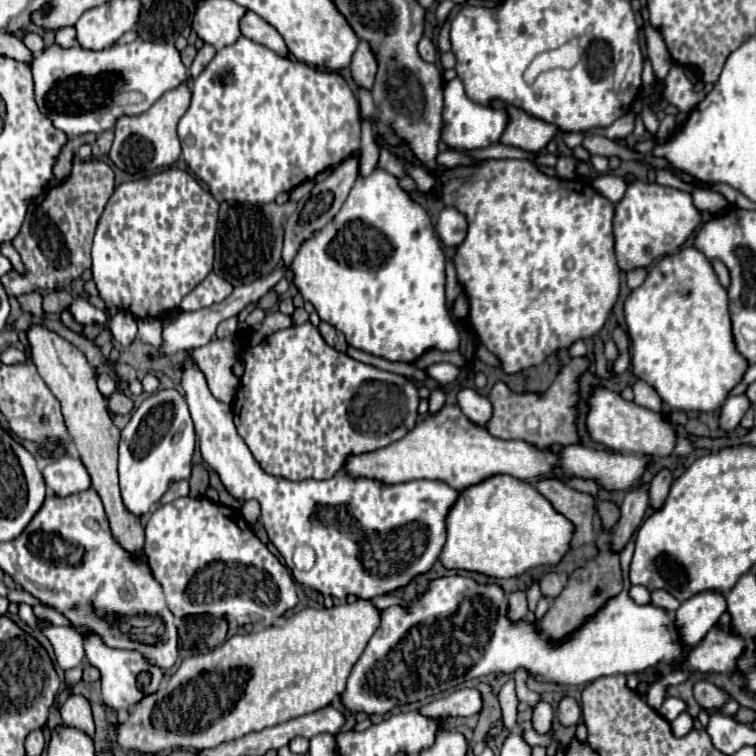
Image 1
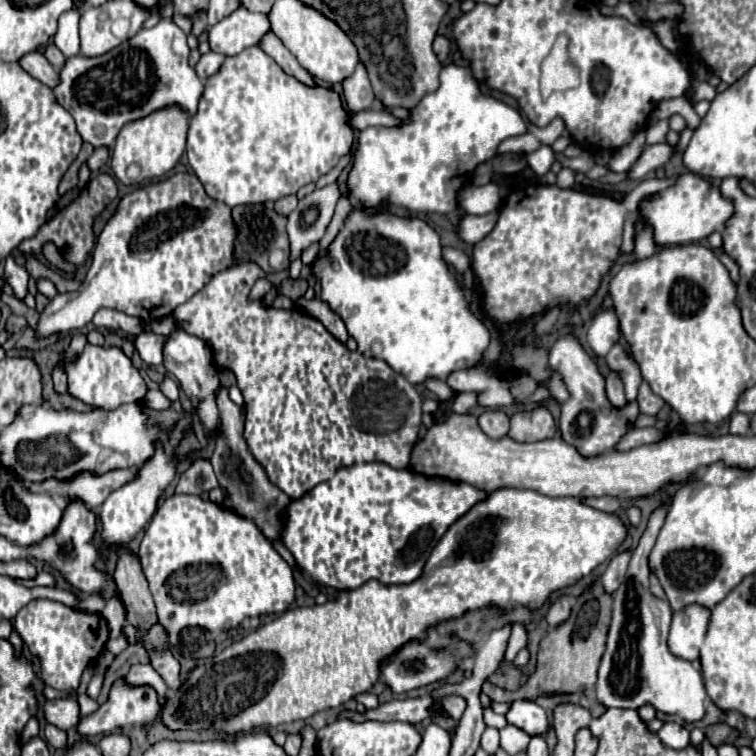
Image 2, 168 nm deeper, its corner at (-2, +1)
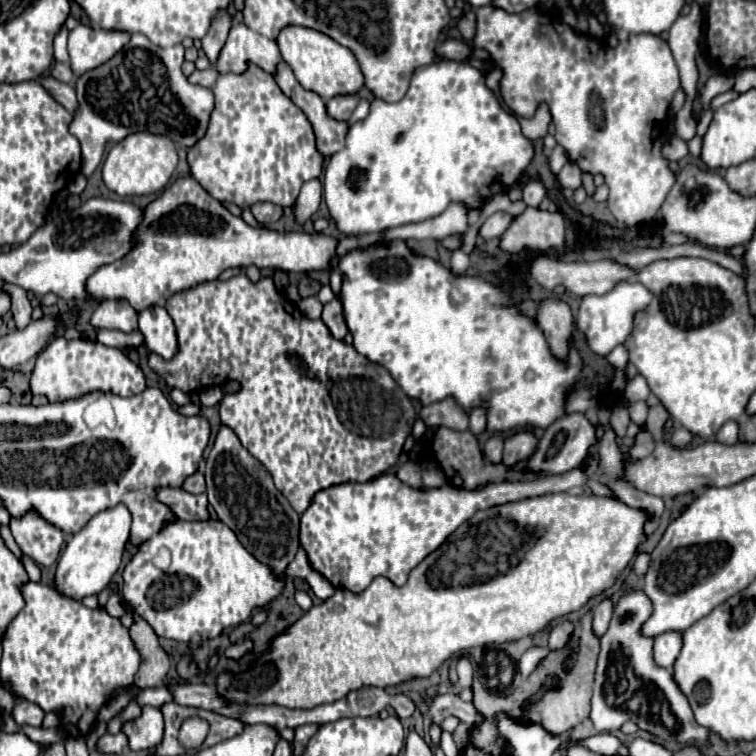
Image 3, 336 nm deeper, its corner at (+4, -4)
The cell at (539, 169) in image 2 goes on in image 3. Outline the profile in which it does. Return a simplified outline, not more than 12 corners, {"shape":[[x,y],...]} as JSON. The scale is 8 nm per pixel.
{"shape":[[469,62],[375,98],[325,168],[345,234],[479,208],[535,148]]}

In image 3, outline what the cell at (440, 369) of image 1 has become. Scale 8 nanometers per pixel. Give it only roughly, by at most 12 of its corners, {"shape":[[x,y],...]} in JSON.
{"shape":[[471,408],[469,430],[483,432],[487,426],[487,408]]}

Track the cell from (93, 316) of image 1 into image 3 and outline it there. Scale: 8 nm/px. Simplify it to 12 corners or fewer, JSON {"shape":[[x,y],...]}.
{"shape":[[123,300],[95,308],[97,330],[137,330],[137,312]]}

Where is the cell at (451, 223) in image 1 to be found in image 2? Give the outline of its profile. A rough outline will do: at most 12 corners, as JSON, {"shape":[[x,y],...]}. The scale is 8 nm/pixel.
{"shape":[[499,211],[465,215],[459,233],[463,241],[477,243],[491,233]]}

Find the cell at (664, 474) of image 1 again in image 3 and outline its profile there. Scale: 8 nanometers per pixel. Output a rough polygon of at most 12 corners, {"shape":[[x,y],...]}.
{"shape":[[625,592],[601,636],[597,732],[633,720],[667,742],[707,742],[641,628],[653,604]]}

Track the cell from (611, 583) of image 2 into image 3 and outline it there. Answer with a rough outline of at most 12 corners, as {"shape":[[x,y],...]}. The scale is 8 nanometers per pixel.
{"shape":[[611,598],[599,602],[593,610],[593,630],[603,636],[611,614]]}

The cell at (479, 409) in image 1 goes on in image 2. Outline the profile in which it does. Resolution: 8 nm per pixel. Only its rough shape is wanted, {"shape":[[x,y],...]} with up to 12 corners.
{"shape":[[487,409],[479,417],[483,433],[501,439],[509,431],[509,417],[503,411]]}

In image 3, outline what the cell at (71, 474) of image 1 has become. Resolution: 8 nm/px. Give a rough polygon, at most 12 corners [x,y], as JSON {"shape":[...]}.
{"shape":[[163,486],[155,498],[181,520],[209,518],[205,494]]}

